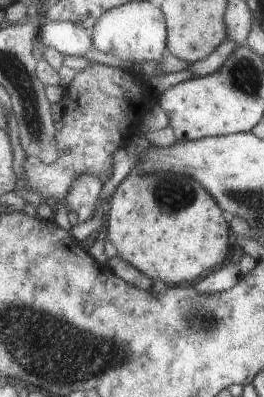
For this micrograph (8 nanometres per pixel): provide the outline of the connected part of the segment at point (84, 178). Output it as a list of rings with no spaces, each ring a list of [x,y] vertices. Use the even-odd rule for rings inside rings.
[[[79,174],[73,180],[69,192],[62,200],[62,205],[77,215],[79,223],[90,220],[95,213],[102,184],[102,180],[89,174]]]

